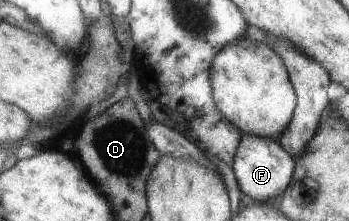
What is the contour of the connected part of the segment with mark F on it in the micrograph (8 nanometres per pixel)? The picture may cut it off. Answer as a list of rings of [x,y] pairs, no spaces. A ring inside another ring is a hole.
[[[244,134],[242,145],[234,159],[234,175],[241,191],[255,202],[273,203],[294,181],[296,159],[273,138]]]

